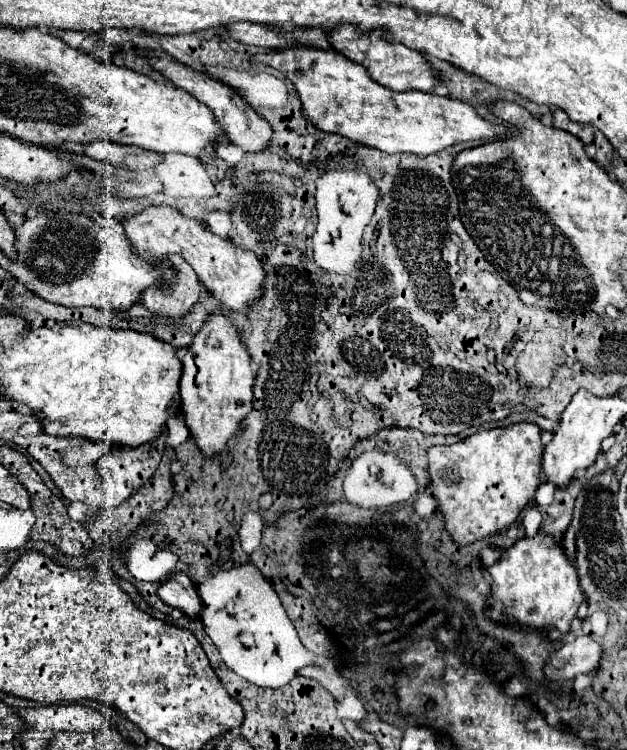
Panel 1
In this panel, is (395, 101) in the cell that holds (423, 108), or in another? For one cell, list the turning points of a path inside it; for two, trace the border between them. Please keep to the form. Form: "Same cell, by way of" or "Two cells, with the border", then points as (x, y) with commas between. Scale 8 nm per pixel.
Same cell, by way of (405, 107)

